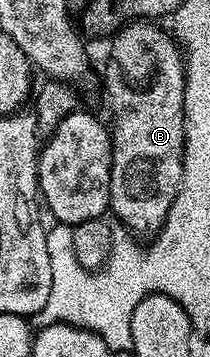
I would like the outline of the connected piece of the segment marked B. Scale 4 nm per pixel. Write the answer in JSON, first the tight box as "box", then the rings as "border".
{"box":[105,20,185,235],"border":[[[135,20],[124,25],[110,41],[111,48],[105,68],[105,92],[109,100],[109,106],[113,114],[111,123],[110,140],[112,142],[112,168],[111,168],[111,190],[109,191],[109,206],[112,215],[116,215],[132,233],[136,235],[154,235],[160,231],[165,224],[166,216],[177,197],[178,188],[182,180],[182,158],[185,155],[185,68],[184,57],[174,37],[165,29],[153,25],[149,20]]]}

